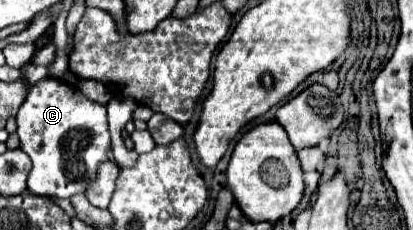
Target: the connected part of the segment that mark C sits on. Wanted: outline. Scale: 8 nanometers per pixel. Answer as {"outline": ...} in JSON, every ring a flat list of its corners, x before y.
{"outline":[[41,79,29,89,17,113,17,135,21,139,21,151,33,161,27,179,27,189,33,195,71,199,77,193,85,193,97,177,99,163,111,159,105,105,87,99,63,79]]}

